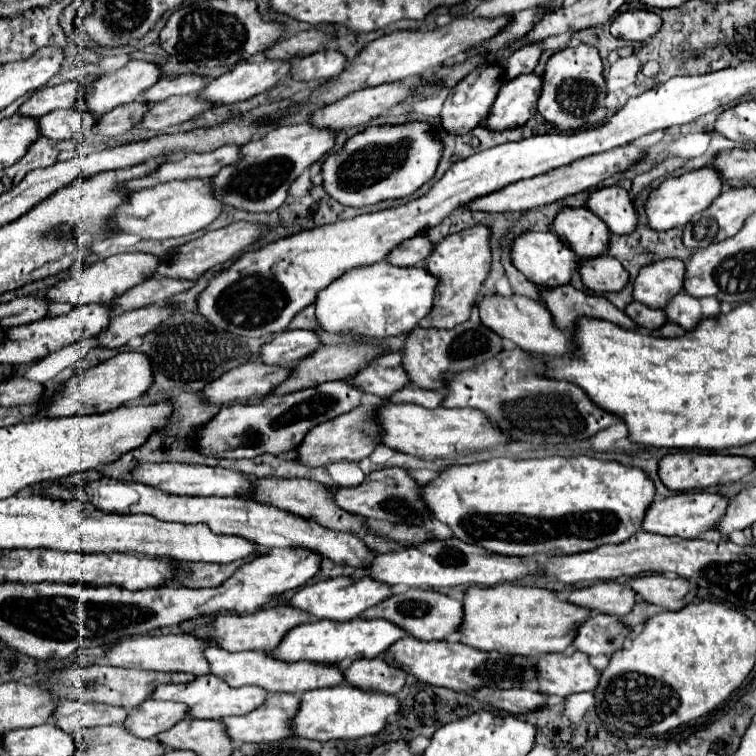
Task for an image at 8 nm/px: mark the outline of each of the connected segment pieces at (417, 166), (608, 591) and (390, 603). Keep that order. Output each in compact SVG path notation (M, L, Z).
M409 122L401 126L369 126L363 132L349 138L341 150L327 156L321 170L323 188L333 200L341 202L343 206L355 206L355 208L373 206L389 198L405 198L433 178L439 164L439 154L441 154L439 138L435 136L429 124Z
M597 582L589 588L573 590L567 600L603 614L625 616L635 606L635 592L619 582Z
M411 588L403 594L395 594L391 598L387 598L387 602L381 602L379 606L375 606L375 610L367 610L367 614L363 614L363 616L365 618L385 618L419 640L445 640L449 634L455 634L461 628L463 604L459 600L439 594L435 590Z

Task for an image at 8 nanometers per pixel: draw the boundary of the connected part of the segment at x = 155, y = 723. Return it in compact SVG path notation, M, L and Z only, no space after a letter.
M149 698L147 702L143 702L143 706L129 710L127 722L123 726L139 738L157 738L161 732L173 728L185 716L187 716L185 704Z

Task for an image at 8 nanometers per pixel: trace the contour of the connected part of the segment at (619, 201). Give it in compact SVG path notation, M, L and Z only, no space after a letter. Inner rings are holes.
M609 186L599 188L589 194L587 208L591 208L613 234L631 234L637 224L637 214L633 202L625 188Z

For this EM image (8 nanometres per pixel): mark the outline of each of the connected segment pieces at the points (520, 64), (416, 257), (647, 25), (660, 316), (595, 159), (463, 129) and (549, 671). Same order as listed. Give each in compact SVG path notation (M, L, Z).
M527 44L515 50L503 64L503 80L513 80L521 74L531 74L539 62L541 52L543 52L541 44Z
M415 236L405 242L401 242L395 250L391 250L385 258L391 266L415 266L419 264L429 252L431 252L431 242L425 236Z
M649 10L621 12L611 22L611 34L625 42L647 42L661 26L661 18Z
M631 302L623 310L641 330L657 330L667 322L663 310L653 310L649 306L641 306L639 302Z
M627 144L627 146L615 148L615 150L609 150L609 152L603 152L603 154L579 158L579 160L575 160L575 162L571 162L567 166L555 168L555 170L551 170L547 174L539 174L539 176L527 178L523 182L513 182L513 184L509 184L509 186L505 186L501 190L485 194L483 198L475 198L469 204L465 204L463 210L471 210L471 212L475 212L475 210L479 210L479 212L529 212L529 210L541 208L545 204L563 200L563 198L567 198L571 194L595 188L605 178L611 178L613 174L617 174L621 170L627 170L641 156L643 156L643 152L639 148Z
M485 64L485 66L479 66L475 68L469 76L465 76L447 96L445 104L443 104L443 110L441 110L441 126L443 130L451 132L451 134L467 134L471 132L475 126L479 126L491 106L493 106L493 100L497 96L497 90L499 90L501 82L499 82L499 64Z
M575 650L569 654L545 654L539 660L539 692L551 696L569 696L595 690L599 670L593 668L589 656Z

